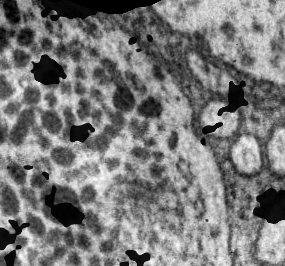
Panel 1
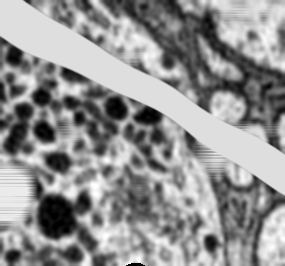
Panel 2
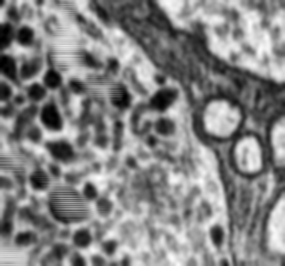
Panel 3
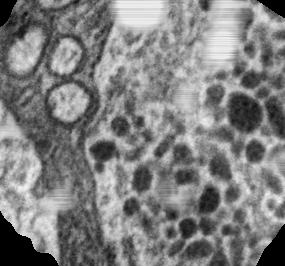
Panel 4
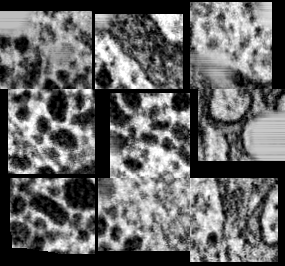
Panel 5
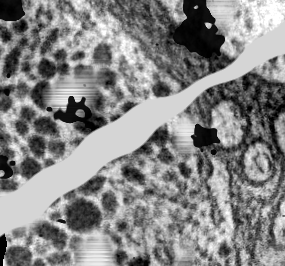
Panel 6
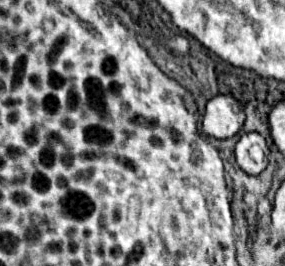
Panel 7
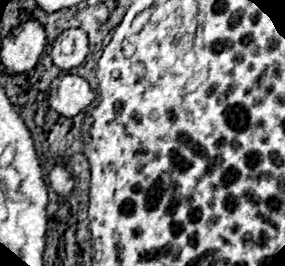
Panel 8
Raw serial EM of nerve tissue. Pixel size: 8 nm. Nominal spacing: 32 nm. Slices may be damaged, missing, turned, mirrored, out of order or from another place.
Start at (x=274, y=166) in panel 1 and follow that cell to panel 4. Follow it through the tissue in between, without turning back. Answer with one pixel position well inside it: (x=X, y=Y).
(x=25, y=48)

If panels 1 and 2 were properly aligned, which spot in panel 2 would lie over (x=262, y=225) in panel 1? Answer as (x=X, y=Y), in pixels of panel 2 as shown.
(x=257, y=235)

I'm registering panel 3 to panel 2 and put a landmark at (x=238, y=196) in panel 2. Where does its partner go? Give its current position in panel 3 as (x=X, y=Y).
(x=245, y=183)

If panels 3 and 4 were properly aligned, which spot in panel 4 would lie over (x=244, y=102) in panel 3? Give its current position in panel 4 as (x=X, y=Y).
(x=41, y=103)

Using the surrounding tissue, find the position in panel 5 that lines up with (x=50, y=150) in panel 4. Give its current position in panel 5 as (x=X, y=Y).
(x=197, y=69)

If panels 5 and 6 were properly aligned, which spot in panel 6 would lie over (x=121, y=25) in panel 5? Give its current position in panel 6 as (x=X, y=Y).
(x=121, y=2)

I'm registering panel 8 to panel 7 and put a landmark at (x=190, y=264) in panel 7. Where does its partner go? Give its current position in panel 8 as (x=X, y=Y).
(x=188, y=1)

